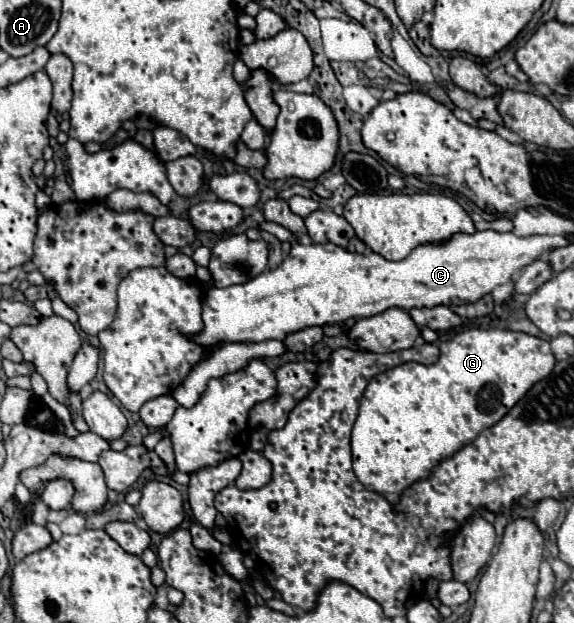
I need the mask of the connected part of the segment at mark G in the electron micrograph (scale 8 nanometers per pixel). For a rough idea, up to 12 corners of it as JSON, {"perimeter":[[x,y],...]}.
{"perimeter":[[468,328],[374,376],[352,468],[396,504],[556,358]]}

